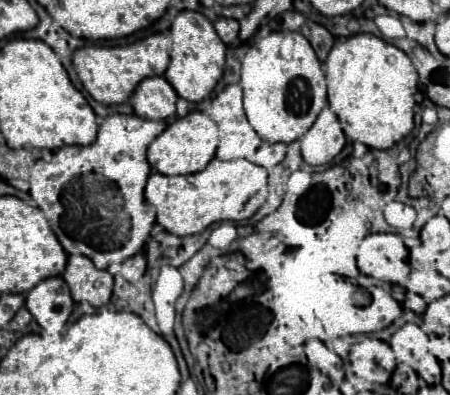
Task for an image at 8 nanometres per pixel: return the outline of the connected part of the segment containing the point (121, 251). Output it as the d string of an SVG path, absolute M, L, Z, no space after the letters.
M109 115L99 125L99 135L91 145L69 145L53 151L51 159L37 159L31 167L31 197L47 217L53 233L67 253L79 253L89 257L97 269L107 269L111 263L121 263L127 257L139 253L155 225L155 209L147 203L143 189L151 175L147 161L149 143L163 133L167 125L163 121L147 121L135 115Z

